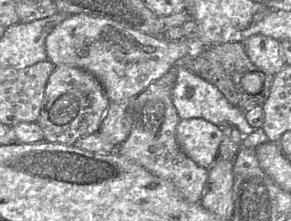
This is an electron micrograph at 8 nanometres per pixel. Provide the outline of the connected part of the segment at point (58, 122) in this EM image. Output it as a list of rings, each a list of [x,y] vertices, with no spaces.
[[[55,66],[45,87],[37,120],[44,141],[73,145],[78,139],[98,132],[110,101],[101,82],[90,72],[71,66]]]

